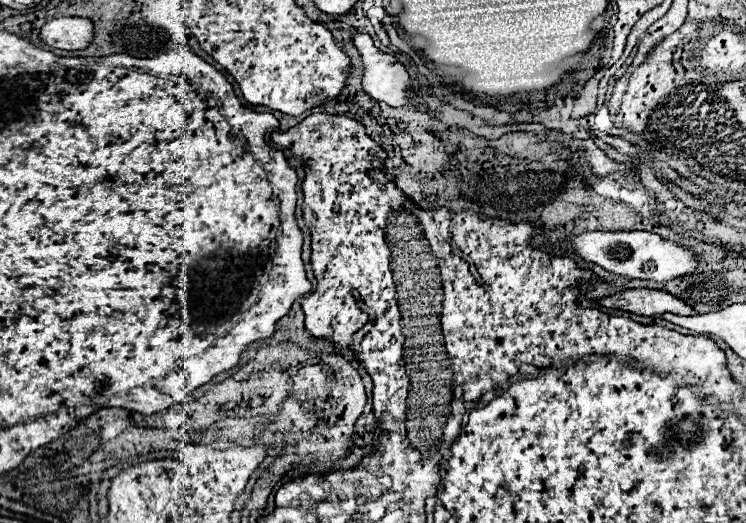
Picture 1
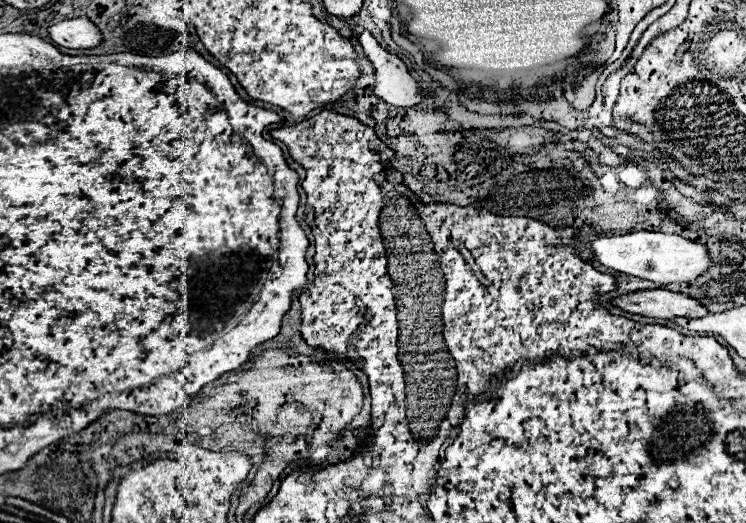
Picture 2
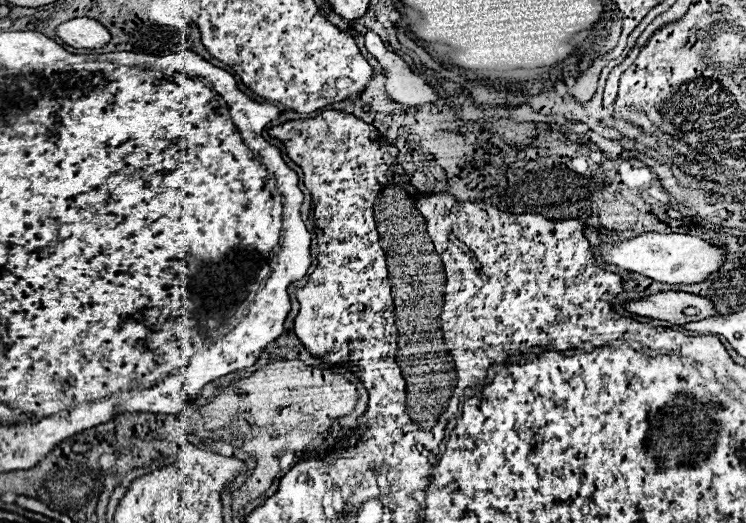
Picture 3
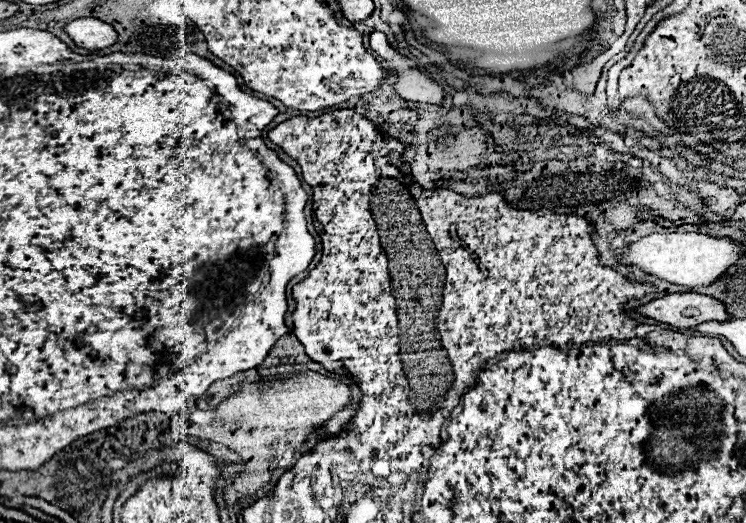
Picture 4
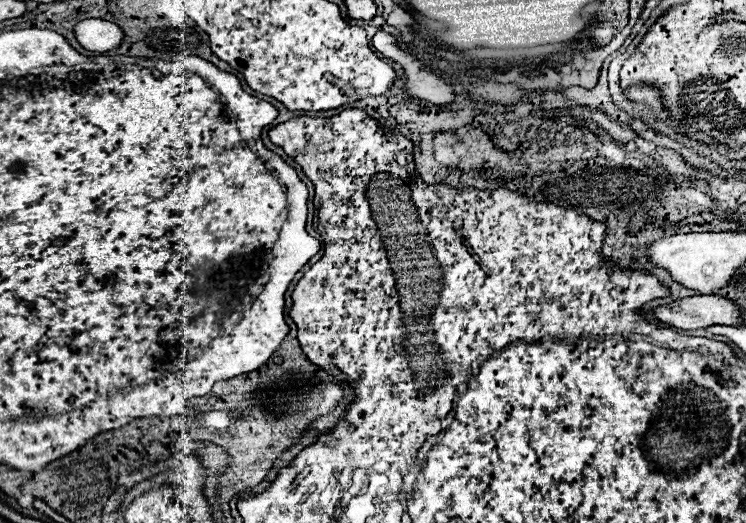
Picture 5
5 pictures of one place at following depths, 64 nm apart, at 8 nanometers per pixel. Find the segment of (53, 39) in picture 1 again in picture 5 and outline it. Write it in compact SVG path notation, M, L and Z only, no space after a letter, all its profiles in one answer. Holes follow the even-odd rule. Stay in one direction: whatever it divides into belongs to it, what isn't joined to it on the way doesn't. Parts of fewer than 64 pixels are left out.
M102 18L80 20L74 26L74 34L76 34L76 40L80 42L80 46L86 50L92 50L92 52L114 50L122 44L122 38L124 38L122 30L116 24L102 20Z

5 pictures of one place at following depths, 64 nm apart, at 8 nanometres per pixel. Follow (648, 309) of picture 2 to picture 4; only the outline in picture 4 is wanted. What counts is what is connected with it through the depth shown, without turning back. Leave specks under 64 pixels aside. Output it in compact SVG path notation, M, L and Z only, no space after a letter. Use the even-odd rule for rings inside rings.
M686 292L686 294L668 294L656 298L648 304L636 308L636 312L666 322L678 328L692 328L702 324L702 320L728 320L726 308L720 300L714 300L704 294Z

